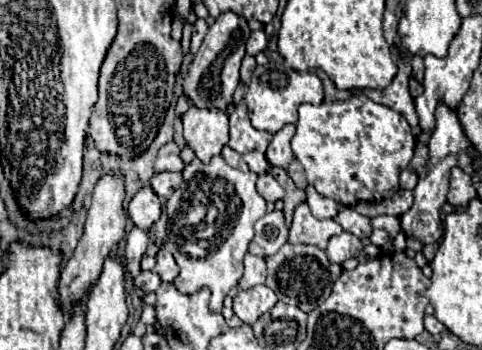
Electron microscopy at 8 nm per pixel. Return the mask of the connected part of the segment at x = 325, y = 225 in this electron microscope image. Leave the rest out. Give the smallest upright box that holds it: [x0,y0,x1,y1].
[290,203,344,249]

